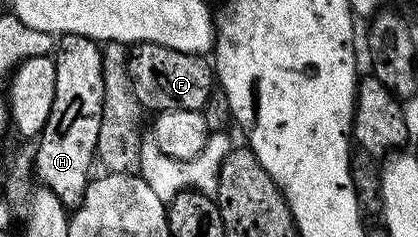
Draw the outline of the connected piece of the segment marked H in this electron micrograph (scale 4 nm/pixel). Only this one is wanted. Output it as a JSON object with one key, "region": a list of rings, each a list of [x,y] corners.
{"region":[[[64,34],[58,39],[53,50],[53,61],[57,72],[57,88],[53,96],[53,108],[49,112],[49,120],[45,120],[42,134],[38,135],[39,147],[33,157],[33,174],[42,185],[57,196],[63,207],[78,208],[83,202],[83,194],[87,184],[93,177],[91,161],[96,161],[98,148],[98,132],[101,129],[102,100],[105,95],[102,79],[102,49],[100,43],[92,38],[82,38],[76,34]]]}

